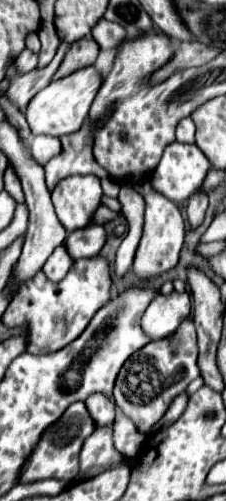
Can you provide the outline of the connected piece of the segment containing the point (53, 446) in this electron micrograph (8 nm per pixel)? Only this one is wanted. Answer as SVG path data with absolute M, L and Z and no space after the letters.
M78 401L66 409L66 413L46 429L42 439L38 441L34 453L30 455L30 461L26 461L26 469L22 469L22 481L20 483L32 483L40 479L60 479L60 481L72 481L78 475L78 455L82 451L82 445L88 435L96 431L96 423L90 417L84 401Z

